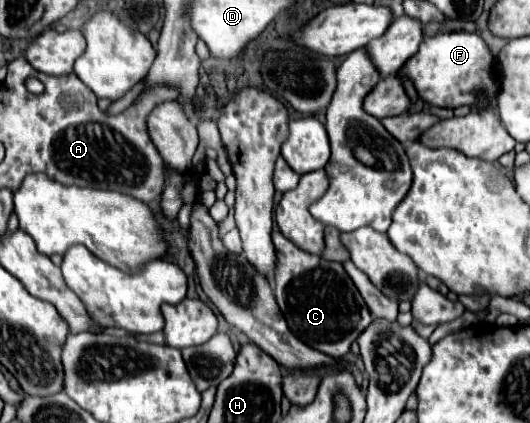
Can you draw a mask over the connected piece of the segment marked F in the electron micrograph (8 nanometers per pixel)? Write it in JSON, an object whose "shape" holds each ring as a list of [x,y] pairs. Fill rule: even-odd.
{"shape":[[[438,33],[426,37],[416,55],[412,55],[400,69],[400,75],[406,75],[418,95],[436,105],[456,109],[460,105],[476,105],[476,93],[484,91],[490,99],[498,91],[498,75],[494,71],[494,55],[488,51],[484,41],[476,33]]]}

